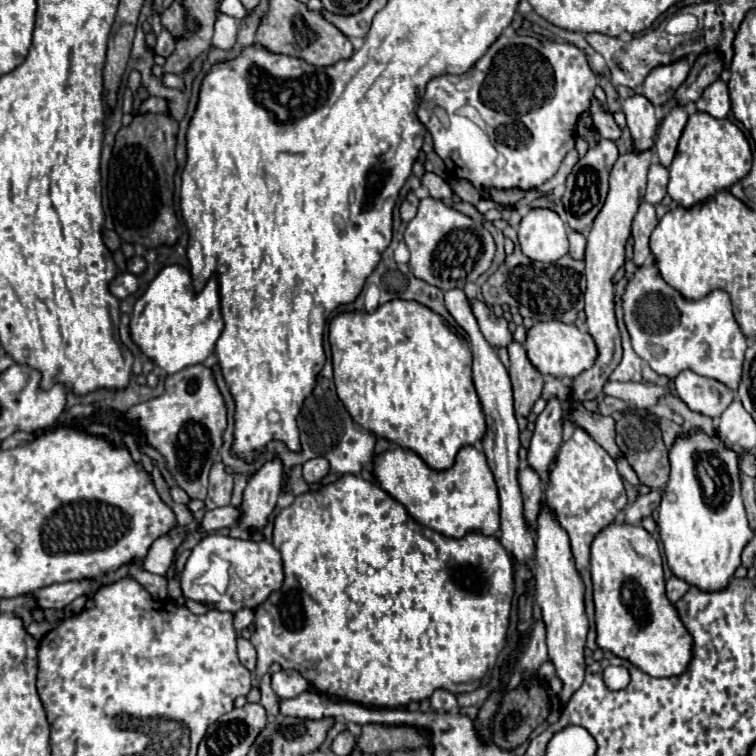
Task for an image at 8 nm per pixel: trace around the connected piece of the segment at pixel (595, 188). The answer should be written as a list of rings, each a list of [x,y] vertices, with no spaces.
[[[600,140],[594,148],[586,152],[584,158],[580,158],[570,172],[566,180],[566,192],[562,198],[564,210],[566,210],[566,222],[572,230],[586,234],[592,228],[592,220],[598,216],[600,208],[604,206],[606,194],[608,194],[608,174],[618,158],[618,148],[612,140]]]

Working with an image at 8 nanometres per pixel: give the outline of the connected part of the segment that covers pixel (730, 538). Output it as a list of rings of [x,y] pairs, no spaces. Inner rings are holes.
[[[690,430],[678,434],[672,448],[668,450],[670,460],[670,480],[664,488],[662,502],[658,506],[658,530],[664,544],[666,562],[674,576],[686,580],[700,590],[712,592],[728,586],[734,570],[740,566],[740,552],[750,542],[754,532],[748,526],[746,510],[740,492],[740,458],[738,454],[720,440],[718,434],[710,436],[700,430]]]

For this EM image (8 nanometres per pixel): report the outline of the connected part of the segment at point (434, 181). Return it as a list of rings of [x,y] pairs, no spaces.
[[[426,172],[420,178],[420,182],[422,182],[422,186],[426,186],[430,190],[430,196],[436,198],[436,200],[452,200],[452,196],[454,196],[452,188],[440,176],[436,176],[436,174]]]

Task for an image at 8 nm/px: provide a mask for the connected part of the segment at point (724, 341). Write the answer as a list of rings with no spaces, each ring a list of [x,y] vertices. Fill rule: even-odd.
[[[656,264],[650,268],[638,268],[630,284],[626,286],[624,294],[624,320],[628,326],[628,332],[632,336],[632,346],[634,352],[650,364],[650,368],[658,374],[664,374],[668,378],[676,378],[684,370],[692,370],[700,376],[708,376],[714,380],[720,380],[722,384],[728,384],[736,392],[740,384],[740,372],[744,364],[744,350],[748,348],[746,336],[740,332],[740,326],[736,324],[730,308],[730,298],[726,292],[716,290],[708,294],[706,298],[698,302],[688,302],[684,300],[674,288],[670,288],[658,274]]]

